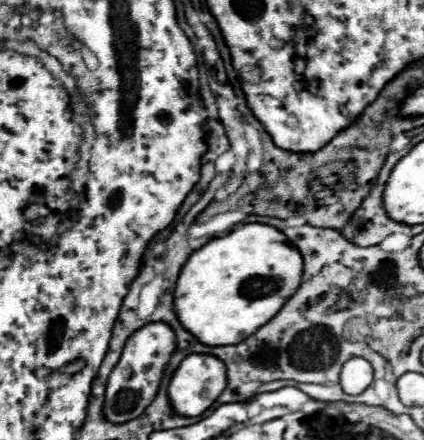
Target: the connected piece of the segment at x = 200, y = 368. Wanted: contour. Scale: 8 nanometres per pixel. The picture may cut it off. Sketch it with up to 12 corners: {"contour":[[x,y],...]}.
{"contour":[[187,355],[167,397],[183,417],[197,417],[227,385],[213,355]]}

